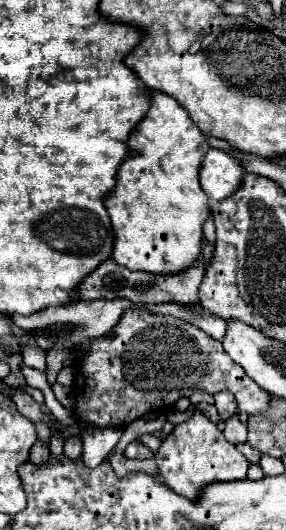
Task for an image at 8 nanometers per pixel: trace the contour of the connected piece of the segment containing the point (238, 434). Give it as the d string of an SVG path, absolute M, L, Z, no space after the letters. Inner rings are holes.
M232 416L228 422L226 422L226 428L224 428L224 438L232 444L242 444L246 442L246 426L242 426L242 422L238 420L238 416Z

